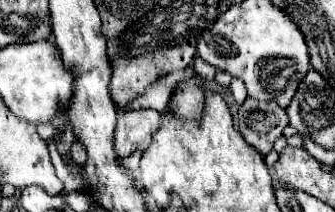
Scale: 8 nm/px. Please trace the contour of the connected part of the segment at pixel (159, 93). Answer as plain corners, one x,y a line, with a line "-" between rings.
190,65
185,69
169,73
165,77
164,81
155,82
148,86
145,92
128,106
124,107
124,110
153,108
157,111
162,111
167,106
173,91
172,89
175,88
176,83
180,80
187,80
195,75
197,75
197,72
193,65

